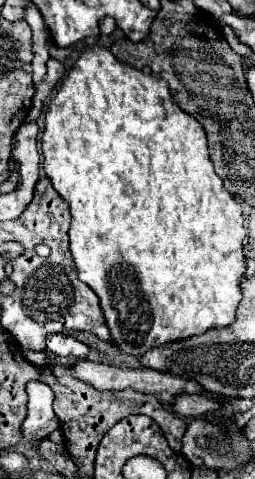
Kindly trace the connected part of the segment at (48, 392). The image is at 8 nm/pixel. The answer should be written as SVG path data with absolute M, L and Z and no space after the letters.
M32 380L26 384L26 392L30 396L28 400L28 416L22 424L22 434L28 440L42 440L48 438L50 432L54 432L60 422L52 410L54 402L54 390L40 380Z

